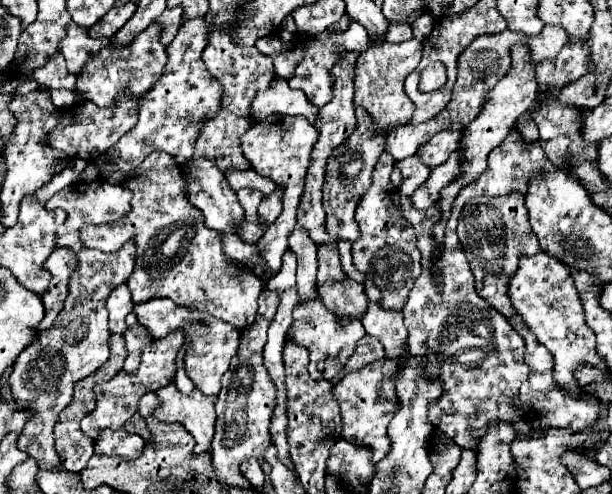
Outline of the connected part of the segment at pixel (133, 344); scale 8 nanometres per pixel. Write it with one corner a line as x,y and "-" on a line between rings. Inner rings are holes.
129,313
127,315
127,331
123,333
125,341
127,341
127,359
125,359
125,365
123,369
133,375
133,371
137,371
139,363
141,363
141,353
143,349
153,343
153,337
149,335
149,331
137,321
135,313

